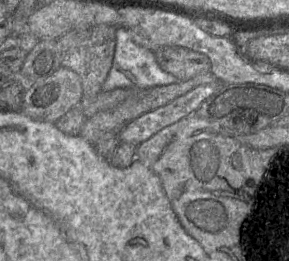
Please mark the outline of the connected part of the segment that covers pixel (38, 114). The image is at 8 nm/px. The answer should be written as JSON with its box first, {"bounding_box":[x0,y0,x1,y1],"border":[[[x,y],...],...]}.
{"bounding_box":[19,66,82,123],"border":[[[61,66],[23,91],[19,111],[35,120],[56,123],[70,109],[80,105],[82,96],[79,75]]]}

